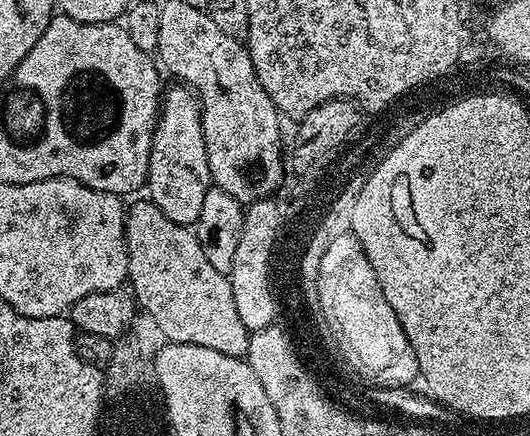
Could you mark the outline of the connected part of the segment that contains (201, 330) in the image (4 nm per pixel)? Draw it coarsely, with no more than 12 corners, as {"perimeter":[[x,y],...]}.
{"perimeter":[[129,204],[129,290],[167,341],[243,358],[229,275],[187,224]]}

